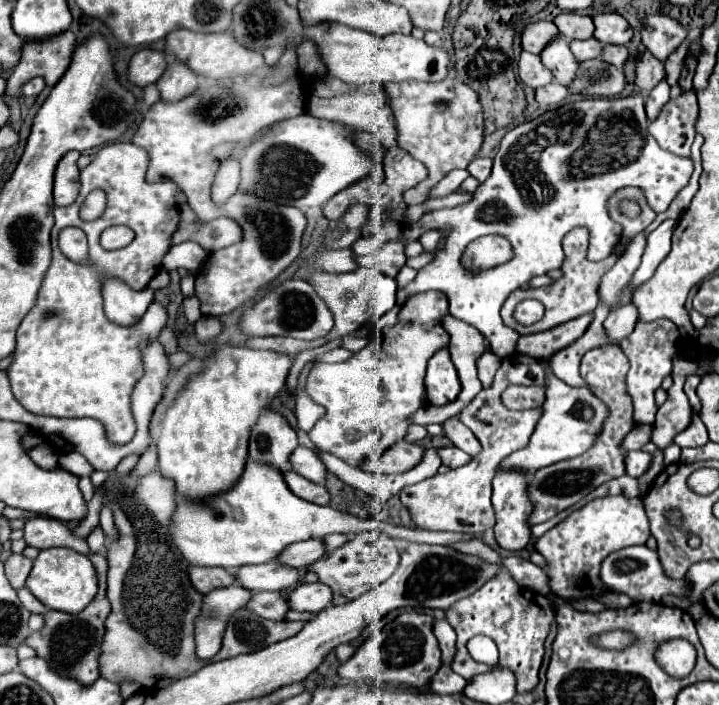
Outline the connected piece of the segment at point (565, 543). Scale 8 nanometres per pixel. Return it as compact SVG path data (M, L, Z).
M597 497L583 505L581 509L573 511L565 521L549 529L541 539L537 539L535 549L547 561L547 577L549 589L553 595L561 599L581 599L581 597L599 597L609 593L605 583L599 577L599 569L603 557L609 553L645 543L649 537L649 519L645 515L643 501L639 497Z

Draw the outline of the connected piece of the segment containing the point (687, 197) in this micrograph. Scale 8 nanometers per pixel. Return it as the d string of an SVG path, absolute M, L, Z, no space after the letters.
M697 135L695 143L691 147L691 159L693 159L694 171L688 185L679 192L667 211L657 214L653 223L644 230L645 235L648 236L666 219L679 219L681 214L689 207L692 198L699 189L699 178L702 173L701 145L703 145L703 137Z

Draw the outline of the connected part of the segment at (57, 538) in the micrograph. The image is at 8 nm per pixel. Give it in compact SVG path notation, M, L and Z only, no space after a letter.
M35 517L31 521L27 521L25 525L25 537L27 545L31 547L39 547L39 549L49 549L49 547L69 547L75 549L77 553L83 555L91 555L91 549L87 545L85 539L75 537L65 523L51 519L51 517Z

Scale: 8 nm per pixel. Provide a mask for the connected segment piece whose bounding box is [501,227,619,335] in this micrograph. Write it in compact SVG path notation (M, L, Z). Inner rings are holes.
M583 227L571 229L571 233L567 233L567 235L563 237L563 251L565 251L565 261L563 261L563 267L561 267L561 273L563 273L563 275L561 275L555 283L551 283L551 285L547 285L547 287L539 287L539 289L521 287L521 289L517 289L517 291L513 291L513 293L509 295L507 303L505 303L503 309L501 309L501 317L503 317L503 323L505 323L507 327L515 329L519 335L539 333L539 331L551 329L551 327L555 327L555 325L561 325L561 323L565 323L565 321L571 321L571 319L575 319L575 317L579 317L579 315L583 315L583 313L591 313L591 311L597 307L597 303L599 303L599 299L597 299L597 283L599 283L601 275L603 275L607 269L613 267L619 256L610 255L602 260L602 262L591 262L587 261L587 259L581 259L581 257L585 257L585 251L587 251L587 239L589 239L589 231L587 231L587 229L583 229ZM529 297L531 297L531 299L539 299L539 301L545 305L545 315L543 315L541 321L537 321L537 323L533 323L533 325L529 325L529 327L523 327L523 325L517 325L515 321L511 321L511 317L513 317L515 305L517 305L521 299L529 299Z

